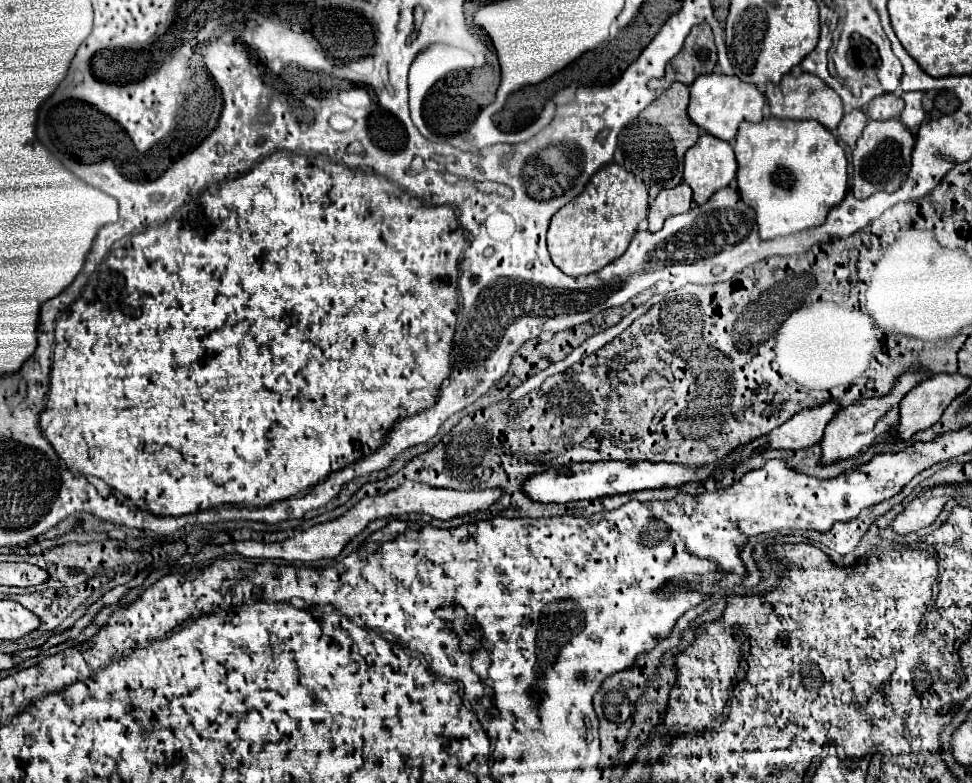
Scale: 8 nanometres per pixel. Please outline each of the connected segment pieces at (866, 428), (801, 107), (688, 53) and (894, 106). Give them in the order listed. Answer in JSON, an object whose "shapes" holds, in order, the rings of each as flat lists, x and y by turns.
{"shapes":[[[914,372,914,374,906,374,898,380,898,386,894,386,894,392,890,392,890,396,882,396,882,398,870,398,870,400,862,400,862,404,854,404,848,408,842,408,826,426,824,436,820,440,820,448,822,448,822,464,830,466,842,458,852,458,858,456,864,448,868,448,870,444,874,444,876,438,880,438,882,434,888,432,888,428,892,424,898,422,898,404,902,400,902,396,906,396,906,392,910,388,914,388,920,380,928,378,926,372]],[[786,74,780,80,780,84,766,84,764,96,768,98,770,112,776,118,784,118,784,120,810,120,812,118,824,124,828,130,834,130,844,116,840,96,832,88,828,88,822,80,814,78,812,74,800,74,800,76]],[[698,24,690,30,682,50,666,64,666,76,650,80,648,88,666,90,672,82,692,84,700,74,710,74,716,66,716,46,708,24]],[[880,94,868,106,868,116,874,120,890,120,898,118,904,110,904,100,896,94]]]}

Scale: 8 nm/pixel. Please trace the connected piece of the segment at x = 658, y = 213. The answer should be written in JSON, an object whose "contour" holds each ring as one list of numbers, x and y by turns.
{"contour":[[686,184,660,190,648,210,648,230,658,232,666,218,688,212,692,208,692,190]]}

